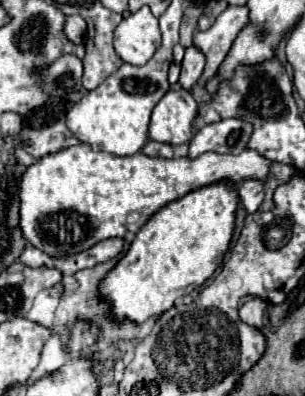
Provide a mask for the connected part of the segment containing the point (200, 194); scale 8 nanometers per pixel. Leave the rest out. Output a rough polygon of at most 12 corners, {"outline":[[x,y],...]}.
{"outline":[[223,180],[155,212],[101,282],[143,324],[199,288],[229,250]]}

